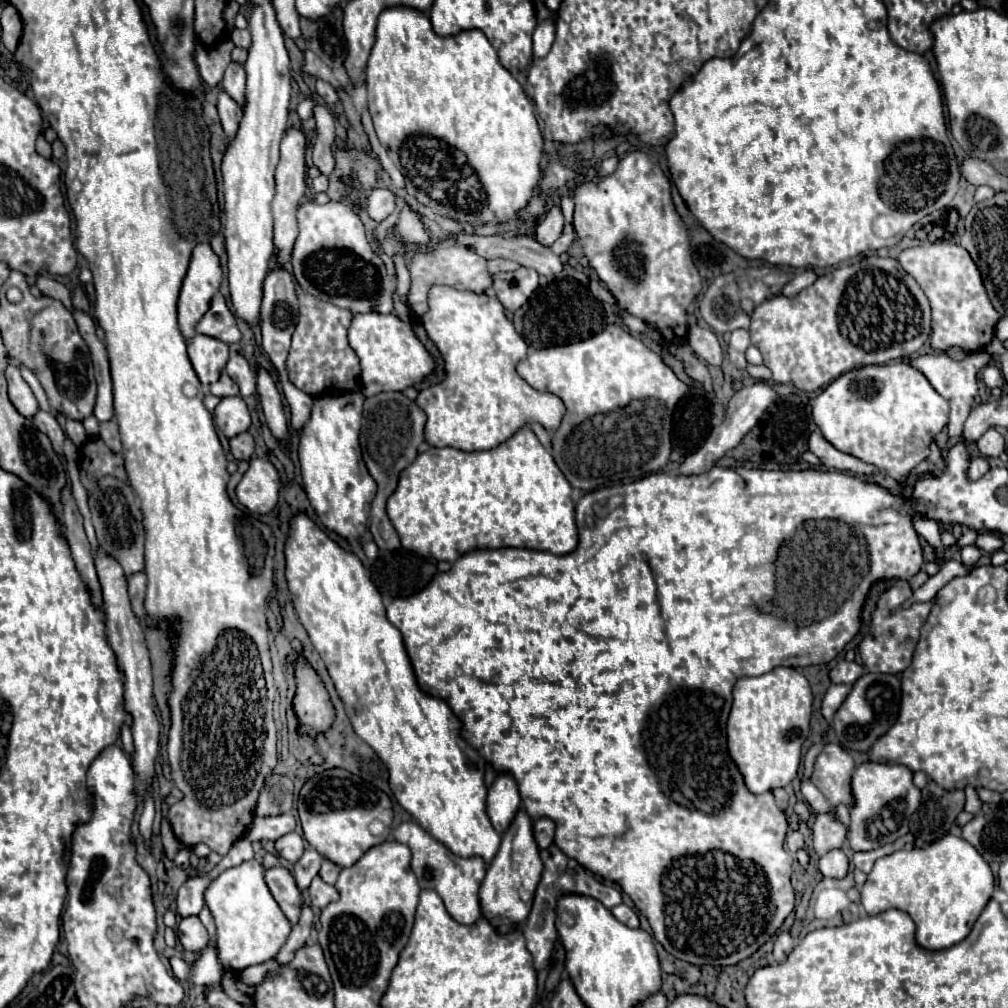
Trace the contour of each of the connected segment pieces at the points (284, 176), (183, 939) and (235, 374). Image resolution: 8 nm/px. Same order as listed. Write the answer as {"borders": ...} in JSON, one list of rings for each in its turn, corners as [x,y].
{"borders":[[[[290,128],[280,144],[280,162],[276,166],[276,196],[272,200],[272,214],[274,214],[274,248],[276,248],[276,264],[284,266],[290,262],[292,246],[298,236],[298,220],[296,210],[300,198],[306,190],[306,160],[304,160],[304,146],[306,138],[300,130]]],[[[188,916],[178,924],[178,940],[186,952],[200,952],[208,946],[208,932],[198,916]]],[[[232,352],[232,358],[226,366],[226,374],[230,374],[230,378],[238,384],[242,398],[256,394],[256,376],[242,354]]]]}

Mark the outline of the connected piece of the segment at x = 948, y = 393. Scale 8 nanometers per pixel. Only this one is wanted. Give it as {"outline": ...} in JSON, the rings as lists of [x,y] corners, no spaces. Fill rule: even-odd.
{"outline":[[[938,352],[938,354],[924,354],[924,356],[918,356],[914,360],[910,360],[910,366],[914,366],[916,370],[920,370],[928,382],[934,386],[934,390],[946,398],[950,402],[950,422],[948,422],[948,436],[952,440],[958,440],[962,436],[962,426],[972,410],[972,402],[974,402],[974,396],[978,394],[978,380],[976,380],[976,372],[980,368],[984,368],[986,364],[990,362],[990,354],[988,352],[982,352],[982,354],[970,354],[966,360],[952,360],[948,358],[944,352]]]}

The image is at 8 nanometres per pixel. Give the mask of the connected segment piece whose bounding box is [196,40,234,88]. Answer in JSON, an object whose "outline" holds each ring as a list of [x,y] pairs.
{"outline":[[[232,40],[224,46],[218,46],[218,48],[212,48],[212,50],[198,44],[196,58],[198,58],[198,66],[200,66],[200,76],[208,86],[214,88],[222,82],[222,74],[224,74],[226,66],[230,64],[232,48],[234,48]]]}

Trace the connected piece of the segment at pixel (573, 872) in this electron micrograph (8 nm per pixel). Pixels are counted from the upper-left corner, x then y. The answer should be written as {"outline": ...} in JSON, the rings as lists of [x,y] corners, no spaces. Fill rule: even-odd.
{"outline":[[[550,846],[546,850],[540,852],[542,854],[542,862],[544,862],[544,872],[542,872],[542,880],[536,888],[536,898],[534,898],[534,906],[530,910],[530,916],[524,924],[524,936],[526,936],[526,946],[534,956],[534,964],[536,968],[544,968],[548,958],[551,958],[554,944],[558,939],[557,930],[555,927],[556,920],[556,902],[560,896],[564,894],[580,894],[580,896],[590,896],[598,902],[602,902],[608,910],[618,906],[622,902],[622,896],[616,888],[612,888],[606,882],[600,882],[598,878],[594,878],[592,872],[584,870],[576,860],[568,858],[558,846]]]}

